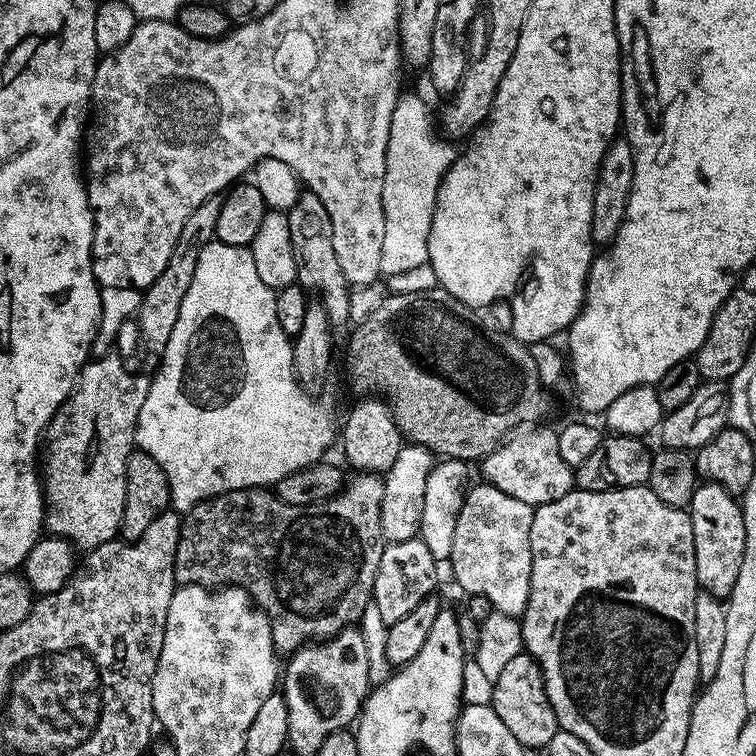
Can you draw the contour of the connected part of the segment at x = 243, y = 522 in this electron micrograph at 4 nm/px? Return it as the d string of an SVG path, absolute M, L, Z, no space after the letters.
M362 472L352 477L341 488L334 498L324 500L320 504L310 506L290 506L277 498L275 491L268 488L243 488L226 494L218 494L200 504L193 504L190 511L183 513L180 521L180 537L178 550L174 562L174 574L177 585L201 584L204 588L219 588L221 586L235 586L245 588L252 596L257 608L268 615L268 623L272 626L272 641L277 653L291 654L303 648L304 645L321 640L331 640L344 628L359 625L363 618L363 611L372 602L372 587L374 574L378 574L378 562L382 562L382 550L386 543L382 534L382 494L384 493L384 477L374 472Z

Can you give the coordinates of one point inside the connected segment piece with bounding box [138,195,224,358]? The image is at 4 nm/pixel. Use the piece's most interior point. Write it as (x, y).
(159, 303)

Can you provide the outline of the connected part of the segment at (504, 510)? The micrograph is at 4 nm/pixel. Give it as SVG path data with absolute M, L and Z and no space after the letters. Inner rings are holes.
M479 483L467 489L458 513L450 559L452 576L464 594L490 598L495 611L520 618L530 598L530 522L534 508L510 498L510 494L502 494L492 484Z

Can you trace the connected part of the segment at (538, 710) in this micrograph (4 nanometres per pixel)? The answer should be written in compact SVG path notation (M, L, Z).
M523 650L503 667L502 674L492 682L492 686L492 709L510 729L510 734L514 734L514 738L518 738L526 750L547 749L550 738L554 738L554 734L560 731L560 723L558 718L554 718L554 706L550 706L550 698L546 694L540 663Z

